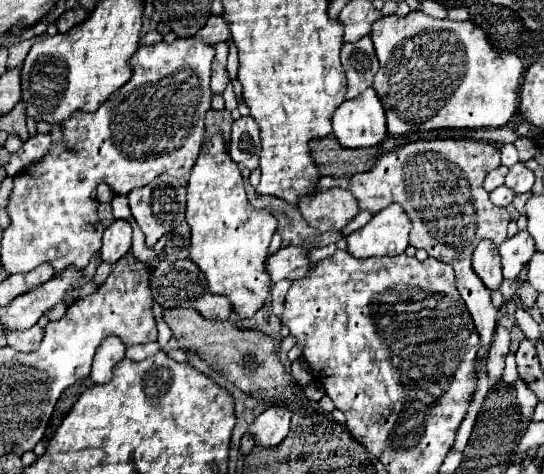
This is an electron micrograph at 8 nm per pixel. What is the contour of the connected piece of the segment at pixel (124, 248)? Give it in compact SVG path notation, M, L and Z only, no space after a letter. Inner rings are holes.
M116 220L104 232L100 258L102 262L114 264L130 250L130 246L132 246L132 226L126 220Z

